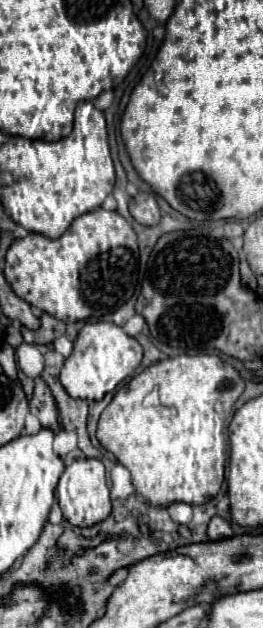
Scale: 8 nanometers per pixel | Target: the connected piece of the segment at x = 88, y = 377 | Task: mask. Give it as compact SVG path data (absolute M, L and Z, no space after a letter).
M87 321L79 330L73 354L65 360L61 368L61 384L73 398L101 400L107 392L115 390L123 380L135 374L137 366L141 364L141 358L141 344L129 334L125 334L121 326L107 321Z

